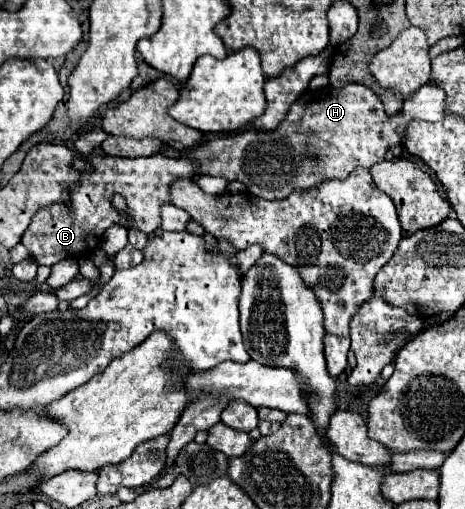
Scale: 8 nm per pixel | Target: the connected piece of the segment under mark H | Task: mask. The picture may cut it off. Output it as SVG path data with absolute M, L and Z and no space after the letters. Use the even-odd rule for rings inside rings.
M345 85L341 89L325 87L319 91L305 91L289 109L287 117L279 123L273 131L243 131L233 137L213 137L205 143L201 143L195 151L191 151L189 157L199 161L199 175L219 175L227 181L241 181L249 193L263 197L263 199L285 199L291 191L297 187L315 187L323 179L345 179L355 167L371 167L375 163L381 163L387 147L391 143L401 141L401 133L405 131L405 125L411 119L423 119L423 121L441 121L445 115L445 91L435 85L423 85L417 93L413 93L403 109L395 117L387 117L383 111L383 103L377 99L377 95L363 85ZM309 147L315 151L317 161L311 161Z

